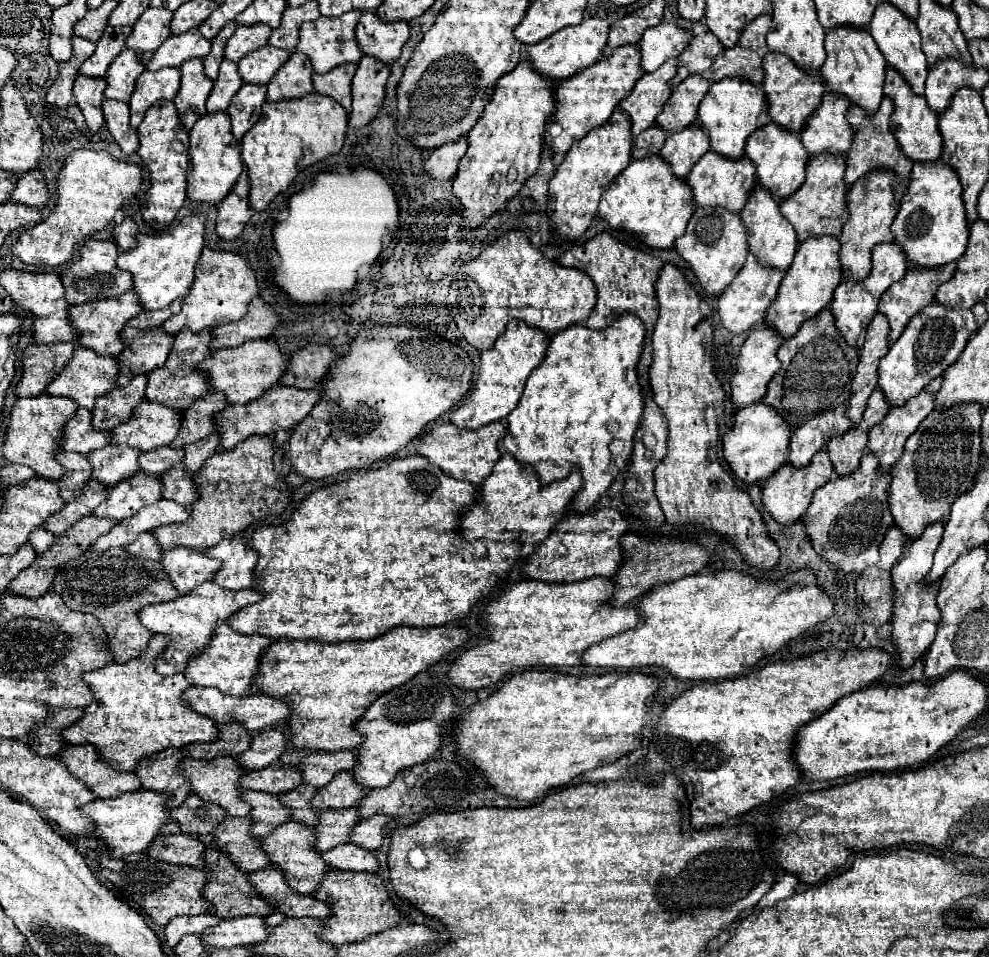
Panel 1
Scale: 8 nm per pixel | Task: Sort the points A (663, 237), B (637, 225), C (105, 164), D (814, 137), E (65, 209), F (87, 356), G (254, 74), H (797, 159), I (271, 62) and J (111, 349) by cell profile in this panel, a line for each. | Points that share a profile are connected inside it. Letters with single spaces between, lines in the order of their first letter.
A B
C E
D
F
G I
H
J

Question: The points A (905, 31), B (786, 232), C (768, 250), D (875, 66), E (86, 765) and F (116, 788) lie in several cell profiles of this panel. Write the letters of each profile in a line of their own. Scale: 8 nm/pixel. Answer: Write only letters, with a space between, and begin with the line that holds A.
A
B C
D
E F

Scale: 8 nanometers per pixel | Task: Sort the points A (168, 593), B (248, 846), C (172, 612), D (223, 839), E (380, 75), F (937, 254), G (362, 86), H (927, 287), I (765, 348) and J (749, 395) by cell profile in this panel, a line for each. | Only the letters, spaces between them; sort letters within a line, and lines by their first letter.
A
B D
C
E G
F
H
I J

